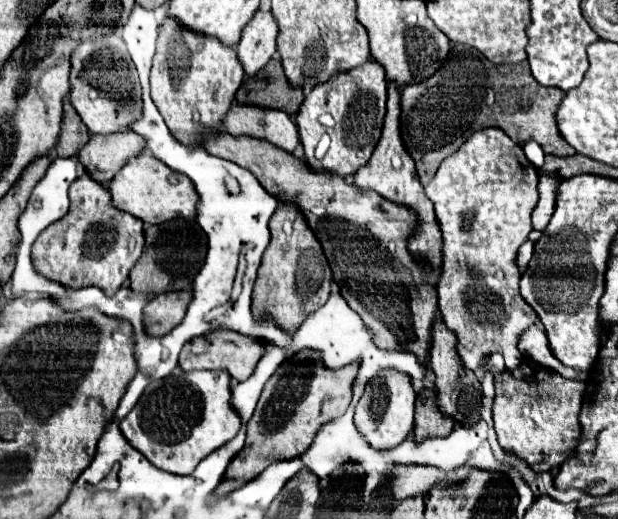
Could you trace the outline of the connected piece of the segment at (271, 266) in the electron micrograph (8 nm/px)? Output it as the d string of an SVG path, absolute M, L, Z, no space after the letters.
M280 201L278 211L270 219L270 231L272 241L264 253L252 293L252 313L258 321L270 317L278 329L294 333L310 313L328 301L332 271L306 219L294 205Z

